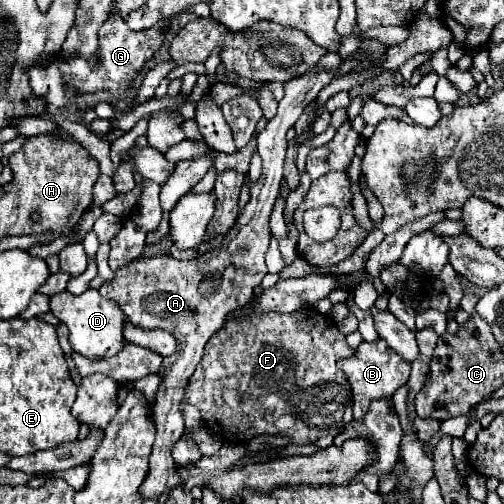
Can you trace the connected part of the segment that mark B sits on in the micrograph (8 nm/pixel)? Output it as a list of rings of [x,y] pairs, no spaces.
[[[377,340],[377,342],[361,342],[359,348],[355,350],[355,354],[351,358],[343,358],[337,362],[337,368],[341,368],[341,372],[345,374],[345,378],[351,384],[353,390],[353,416],[357,420],[361,420],[365,416],[365,410],[369,408],[371,400],[383,398],[383,396],[393,396],[397,388],[405,386],[409,372],[411,372],[411,364],[405,362],[395,350],[389,348],[389,344],[385,340]]]

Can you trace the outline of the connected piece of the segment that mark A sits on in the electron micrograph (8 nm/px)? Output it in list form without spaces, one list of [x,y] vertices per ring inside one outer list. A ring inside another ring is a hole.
[[[313,68],[289,82],[283,84],[285,96],[279,102],[277,116],[265,126],[265,130],[257,136],[257,150],[263,158],[263,172],[257,182],[249,182],[249,202],[241,210],[237,224],[231,232],[211,248],[207,254],[179,262],[173,258],[141,258],[121,266],[113,280],[105,282],[105,298],[115,300],[125,312],[127,320],[143,330],[167,330],[177,340],[177,351],[163,358],[159,374],[163,376],[163,384],[157,390],[153,418],[157,424],[157,438],[153,444],[153,452],[149,456],[149,476],[141,486],[143,498],[157,500],[163,492],[175,488],[181,480],[175,470],[175,460],[171,456],[171,446],[185,432],[185,420],[181,418],[181,404],[185,402],[185,386],[193,376],[195,366],[201,362],[203,348],[207,340],[223,326],[229,312],[241,308],[253,298],[253,288],[261,284],[267,274],[265,252],[271,242],[271,226],[269,218],[279,196],[279,182],[283,178],[283,162],[287,152],[287,130],[295,126],[301,118],[307,104],[311,104],[319,92],[337,78],[339,68]]]

